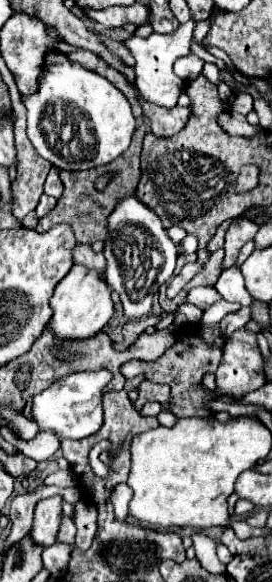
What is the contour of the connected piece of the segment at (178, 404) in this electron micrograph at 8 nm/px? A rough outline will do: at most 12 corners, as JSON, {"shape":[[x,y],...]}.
{"shape":[[197,326],[155,362],[121,366],[125,378],[143,374],[171,386],[175,416],[207,416],[199,388],[215,372],[221,348],[207,346]]}

